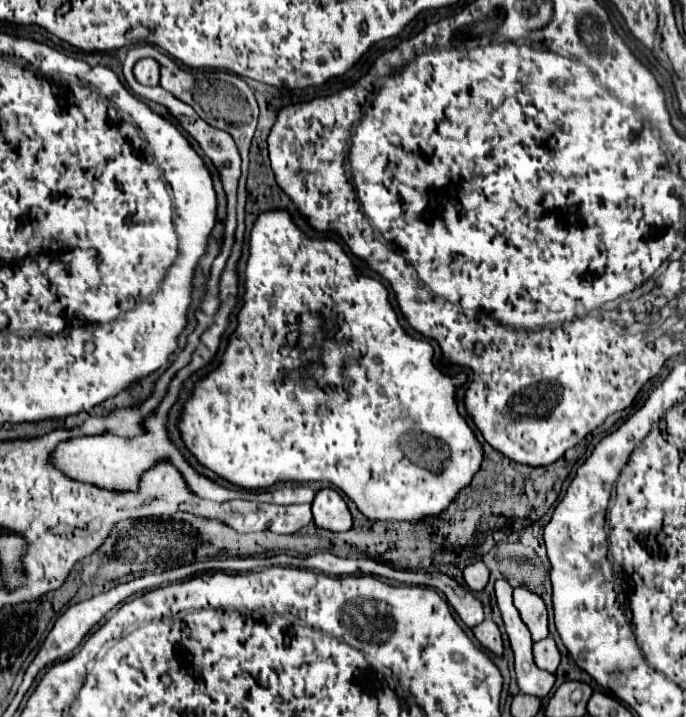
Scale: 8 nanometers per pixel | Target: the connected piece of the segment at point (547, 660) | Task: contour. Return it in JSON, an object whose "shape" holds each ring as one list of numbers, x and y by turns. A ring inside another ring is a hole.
{"shape":[[552,637,534,643,534,663,548,673,556,673,560,663,560,653]]}

